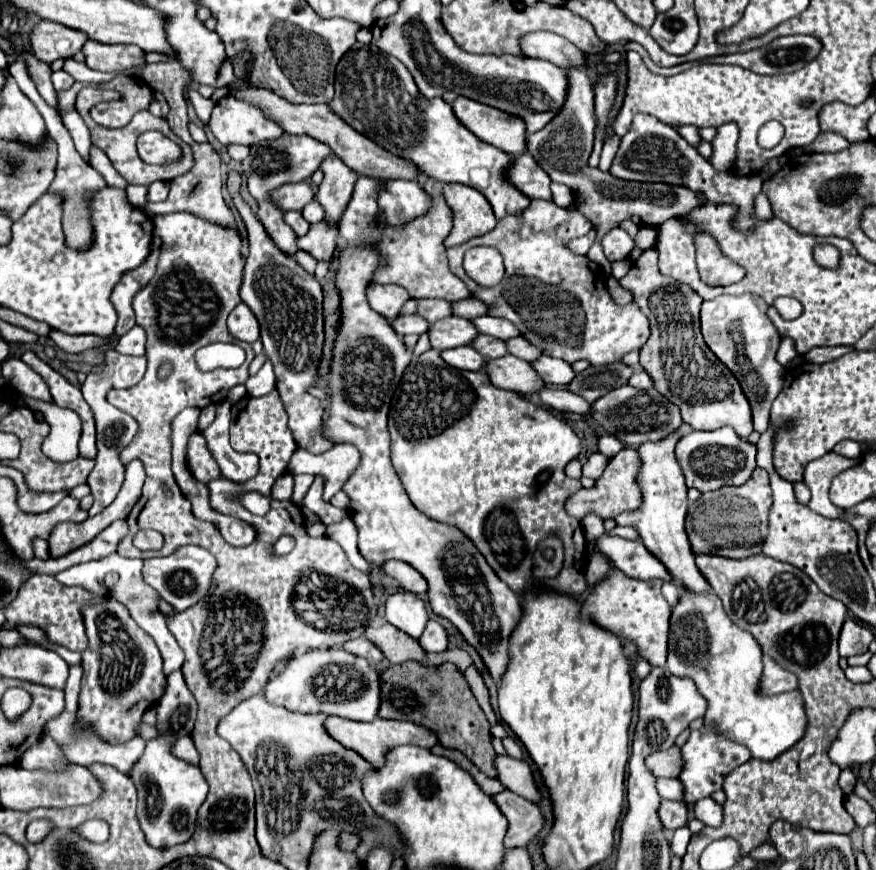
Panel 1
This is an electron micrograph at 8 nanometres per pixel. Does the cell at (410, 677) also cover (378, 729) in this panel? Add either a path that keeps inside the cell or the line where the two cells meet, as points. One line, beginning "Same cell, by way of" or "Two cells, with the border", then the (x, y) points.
Two cells, with the border (378, 717), (414, 722), (419, 726), (423, 726), (423, 728), (428, 728), (437, 735), (438, 743)

